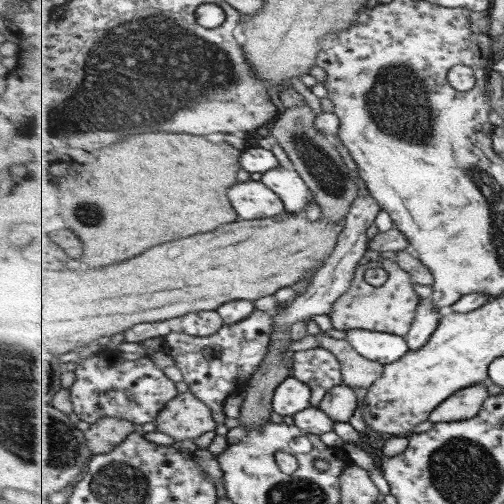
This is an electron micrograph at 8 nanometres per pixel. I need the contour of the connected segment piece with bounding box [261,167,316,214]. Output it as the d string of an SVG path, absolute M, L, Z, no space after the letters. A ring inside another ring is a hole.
M274 168L263 173L261 180L279 195L284 202L286 212L304 213L309 202L316 202L315 195L297 170Z

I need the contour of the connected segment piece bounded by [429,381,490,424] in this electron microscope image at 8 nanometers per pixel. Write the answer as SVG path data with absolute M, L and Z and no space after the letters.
M487 381L462 388L461 391L451 395L445 403L439 405L430 414L429 420L437 424L475 418L489 397Z

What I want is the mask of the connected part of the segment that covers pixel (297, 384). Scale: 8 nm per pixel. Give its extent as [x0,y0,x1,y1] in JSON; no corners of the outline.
[272,376,311,417]

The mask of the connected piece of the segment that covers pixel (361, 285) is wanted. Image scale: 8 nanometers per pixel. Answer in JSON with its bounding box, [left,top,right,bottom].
[329,257,421,336]

